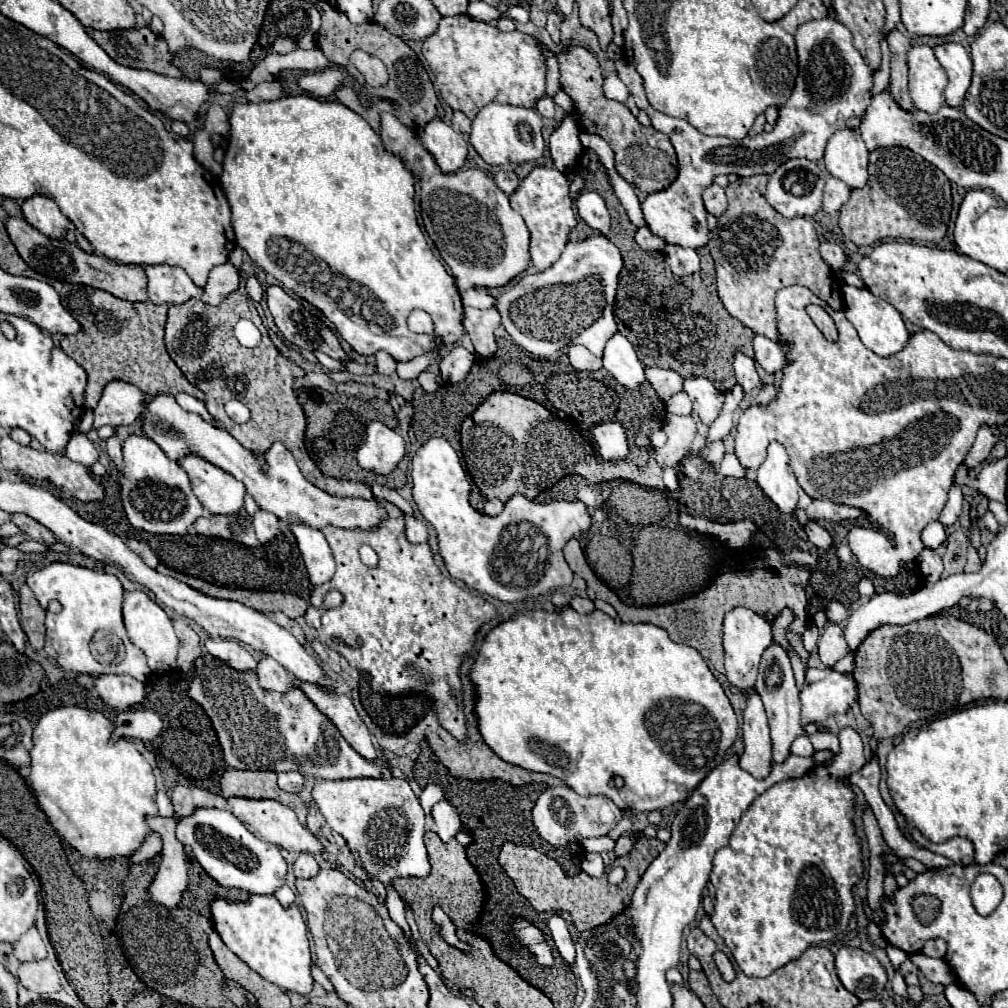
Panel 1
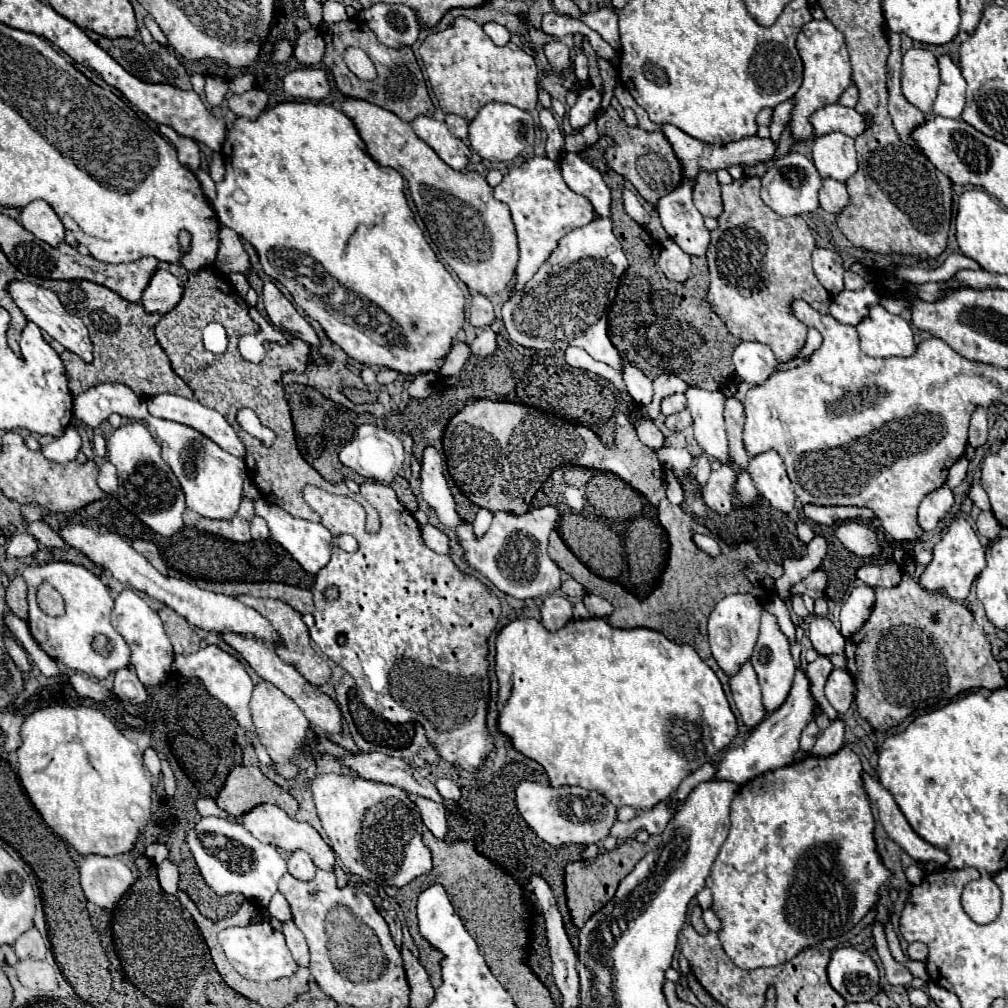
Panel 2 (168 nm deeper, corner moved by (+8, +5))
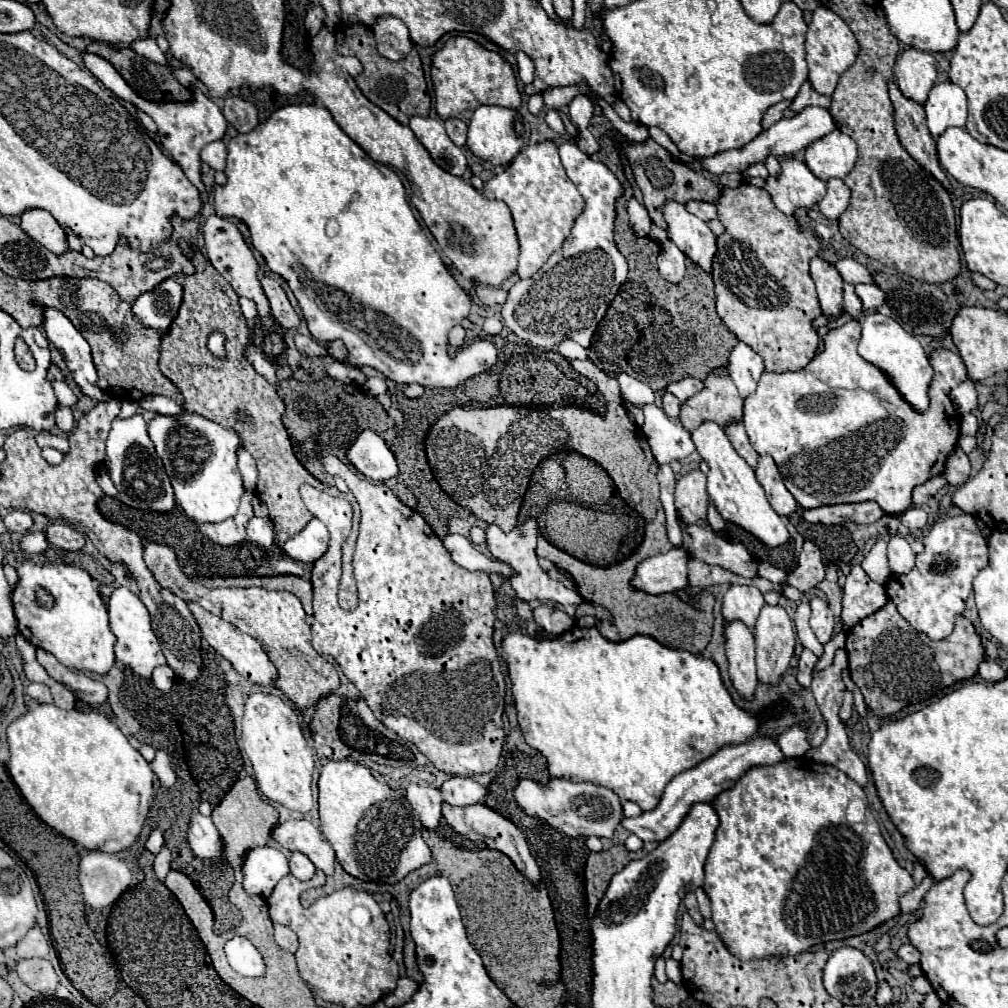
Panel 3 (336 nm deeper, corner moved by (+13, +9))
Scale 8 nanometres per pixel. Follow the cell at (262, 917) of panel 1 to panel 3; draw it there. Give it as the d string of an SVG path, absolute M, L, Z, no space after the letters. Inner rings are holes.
M234 937L226 943L226 957L230 965L246 977L260 977L266 969L258 949L244 937Z

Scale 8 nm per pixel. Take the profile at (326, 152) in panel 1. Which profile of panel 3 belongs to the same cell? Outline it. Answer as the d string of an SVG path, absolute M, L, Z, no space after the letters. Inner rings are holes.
M286 105L282 109L278 109L276 113L270 115L270 119L266 123L260 123L256 129L252 129L246 135L238 135L230 141L228 145L228 161L226 161L226 169L224 169L228 183L224 187L216 185L214 189L214 203L216 203L216 215L220 217L236 217L240 221L244 221L250 229L252 235L252 245L260 251L260 255L264 257L266 265L270 267L270 271L278 273L280 277L284 277L292 289L292 293L296 295L300 307L302 307L302 315L306 319L308 331L312 333L312 337L320 343L330 343L334 339L344 341L346 349L348 349L348 357L344 359L344 365L348 367L372 367L376 371L380 371L384 377L392 379L394 383L420 383L424 387L454 389L474 377L480 375L484 371L488 371L494 363L496 363L496 347L486 341L486 339L476 339L470 345L464 345L454 357L448 355L448 331L462 323L462 319L468 317L470 313L470 297L458 287L456 279L446 271L440 255L436 253L436 249L432 247L430 239L426 237L422 225L416 221L412 207L406 201L406 191L404 185L400 181L400 177L394 173L394 169L384 165L384 175L378 163L374 163L362 149L358 143L354 143L334 121L334 117L330 115L330 111L326 107L320 105ZM326 289L336 289L336 291L326 291ZM356 337L356 339L354 339ZM354 341L362 341L360 345L356 345Z

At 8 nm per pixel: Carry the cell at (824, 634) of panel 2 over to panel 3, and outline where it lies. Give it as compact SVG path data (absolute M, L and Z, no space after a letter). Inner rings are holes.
M812 597L810 607L812 607L810 627L820 643L828 643L832 637L832 631L834 631L834 615L832 615L828 603L820 597Z

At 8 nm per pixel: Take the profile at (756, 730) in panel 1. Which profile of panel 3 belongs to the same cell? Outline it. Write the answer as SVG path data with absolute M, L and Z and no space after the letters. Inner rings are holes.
M728 621L724 625L724 643L734 687L742 697L752 699L758 683L754 663L754 633L742 621Z

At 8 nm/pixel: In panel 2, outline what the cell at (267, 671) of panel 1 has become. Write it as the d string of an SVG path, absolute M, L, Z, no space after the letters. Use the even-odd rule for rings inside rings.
M259 681L255 685L251 701L249 701L249 709L251 709L251 715L253 715L253 725L255 725L257 737L259 737L261 745L267 749L267 753L271 755L273 765L279 769L279 773L283 777L295 777L297 767L293 767L289 763L289 759L295 757L301 751L303 737L309 729L309 721L305 719L303 711L283 691L279 691L269 681Z

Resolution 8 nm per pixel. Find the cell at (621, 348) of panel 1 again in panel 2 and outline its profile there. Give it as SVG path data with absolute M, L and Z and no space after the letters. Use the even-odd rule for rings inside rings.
M621 357L621 377L625 381L625 387L629 391L629 395L639 403L639 405L647 405L651 401L651 379L635 365L631 365L629 359Z

